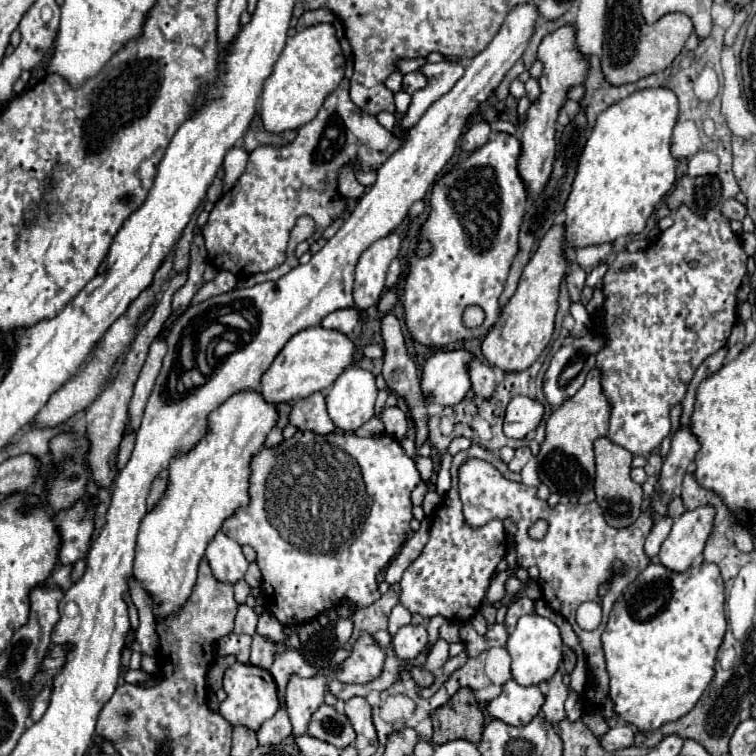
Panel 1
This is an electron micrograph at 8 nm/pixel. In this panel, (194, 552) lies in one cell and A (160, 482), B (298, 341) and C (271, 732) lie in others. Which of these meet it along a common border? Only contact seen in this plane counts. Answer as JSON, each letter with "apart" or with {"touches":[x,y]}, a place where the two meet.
{"A":{"touches":[164,490]},"B":{"touches":[266,399]},"C":"apart"}

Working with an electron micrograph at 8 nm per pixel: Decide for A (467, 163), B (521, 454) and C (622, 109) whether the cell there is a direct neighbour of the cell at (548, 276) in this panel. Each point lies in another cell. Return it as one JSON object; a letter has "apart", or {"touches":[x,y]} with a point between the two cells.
{"A":{"touches":[495,323]},"B":"apart","C":{"touches":[564,232]}}

